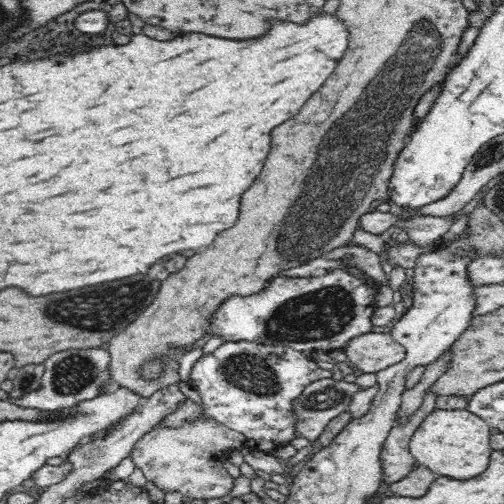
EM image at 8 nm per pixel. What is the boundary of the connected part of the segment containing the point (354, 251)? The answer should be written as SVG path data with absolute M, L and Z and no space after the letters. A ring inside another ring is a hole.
M345 245L327 253L331 259L337 260L346 255L354 258L355 266L372 278L378 285L389 285L387 267L381 261L377 253L361 245Z

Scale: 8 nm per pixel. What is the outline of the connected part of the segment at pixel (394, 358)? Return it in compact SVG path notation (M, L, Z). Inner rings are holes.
M370 332L358 338L352 338L344 345L342 352L364 374L380 372L389 366L398 364L405 356L406 349L398 345L391 334Z

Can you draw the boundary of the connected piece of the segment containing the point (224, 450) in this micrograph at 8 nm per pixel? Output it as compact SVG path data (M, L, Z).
M206 415L206 418L184 422L178 428L156 426L136 441L131 457L146 479L166 493L178 491L184 498L212 501L226 496L229 484L233 482L230 474L225 471L218 474L218 470L214 470L216 459L226 457L232 449L244 449L247 444L247 438L242 433Z

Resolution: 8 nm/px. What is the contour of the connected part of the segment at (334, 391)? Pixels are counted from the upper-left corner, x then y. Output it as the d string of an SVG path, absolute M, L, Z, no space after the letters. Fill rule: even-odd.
M337 374L311 382L303 390L303 393L298 398L295 398L294 405L292 405L291 411L295 414L297 420L295 422L295 435L298 438L308 438L310 441L316 441L330 420L348 410L352 397L361 390L362 388L356 383L346 382Z

